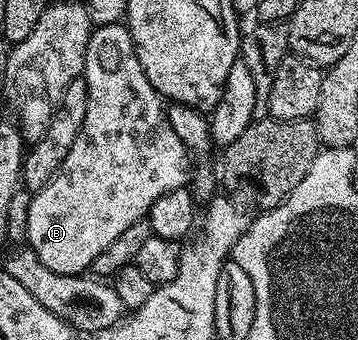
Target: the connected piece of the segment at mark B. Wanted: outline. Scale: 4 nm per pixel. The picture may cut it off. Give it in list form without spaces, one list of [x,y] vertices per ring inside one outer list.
[[[124,23],[99,24],[94,27],[91,38],[87,42],[83,75],[87,82],[87,118],[83,118],[83,130],[79,130],[79,138],[75,138],[75,146],[71,146],[67,158],[63,158],[63,166],[59,166],[59,174],[55,174],[55,178],[51,182],[47,182],[47,186],[43,186],[43,190],[32,193],[33,201],[27,210],[27,230],[25,231],[25,240],[28,247],[33,249],[43,266],[47,266],[56,274],[77,276],[82,275],[86,270],[92,269],[95,258],[99,258],[99,254],[103,254],[103,250],[107,250],[107,246],[111,246],[111,242],[115,242],[115,238],[119,238],[119,234],[123,234],[123,230],[127,230],[127,226],[146,219],[155,198],[159,198],[159,194],[167,194],[167,190],[186,187],[191,176],[191,168],[189,172],[191,154],[183,146],[183,142],[174,137],[173,131],[169,128],[162,101],[148,91],[145,91],[146,93],[141,92],[141,87],[144,89],[147,81],[145,75],[141,72],[133,39]]]

